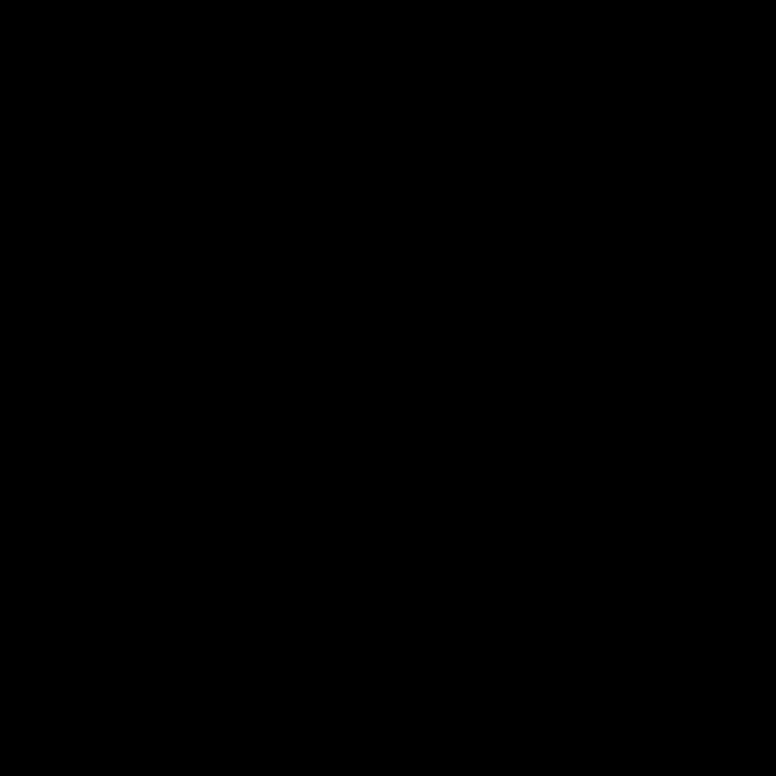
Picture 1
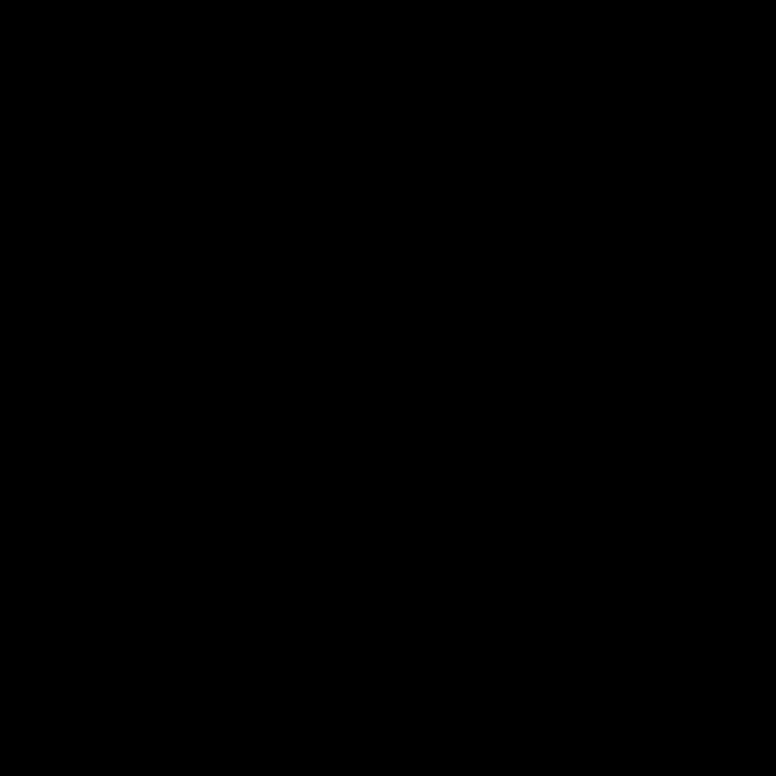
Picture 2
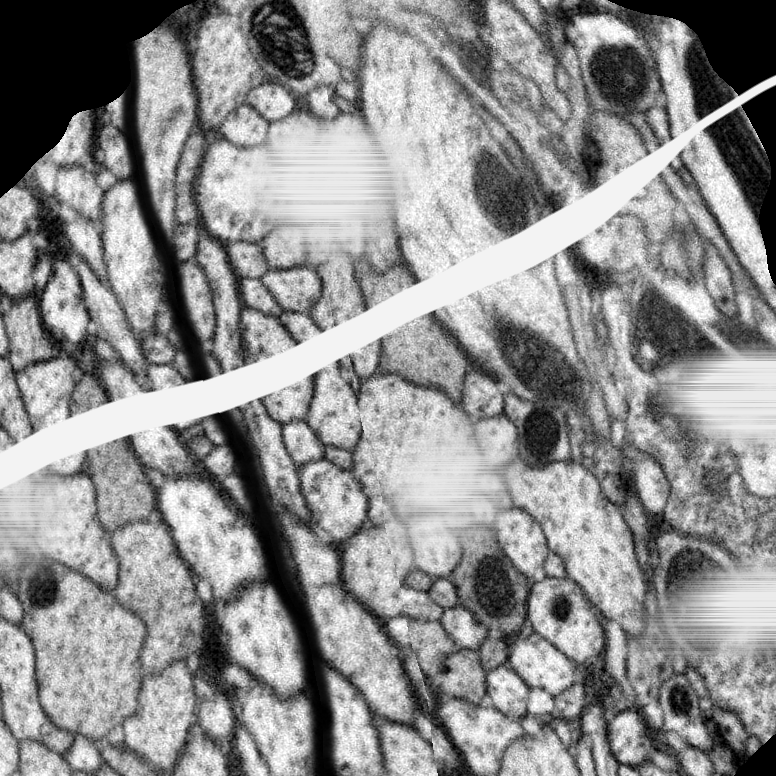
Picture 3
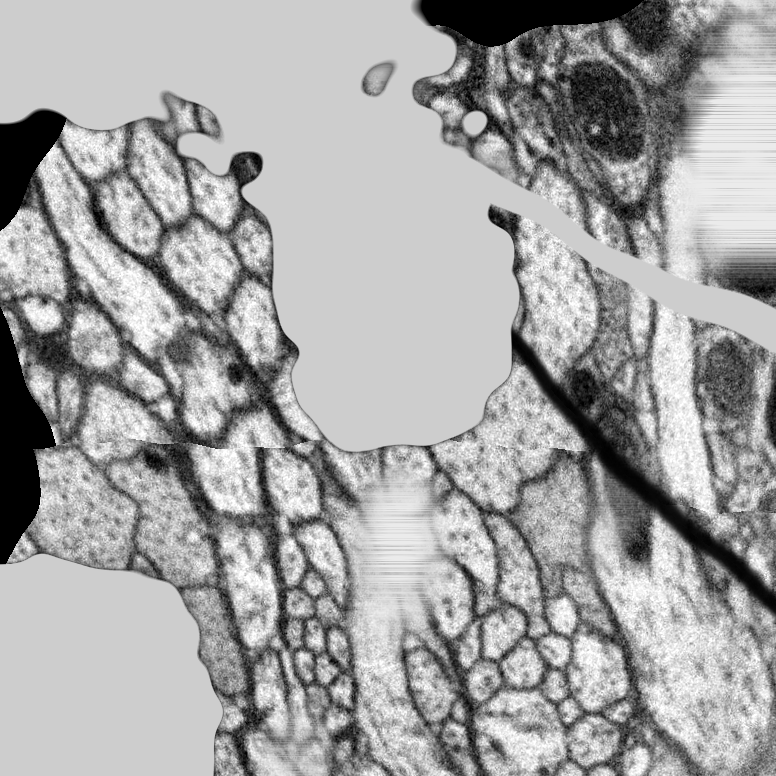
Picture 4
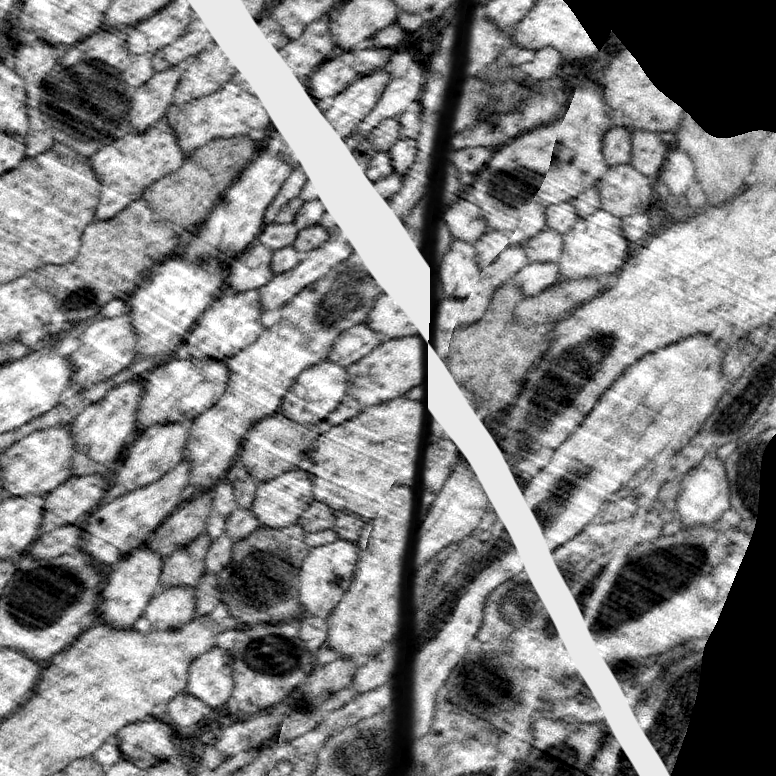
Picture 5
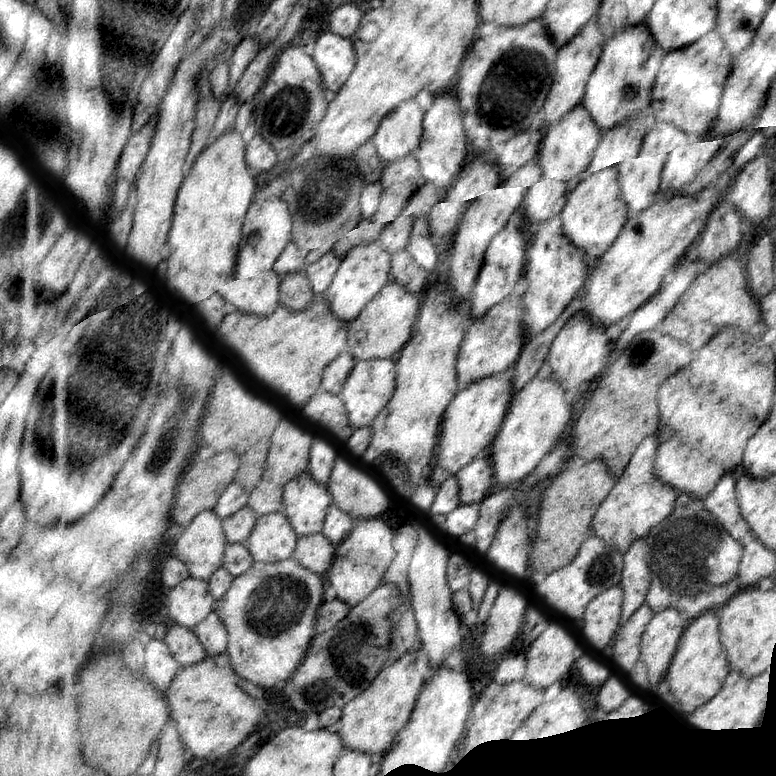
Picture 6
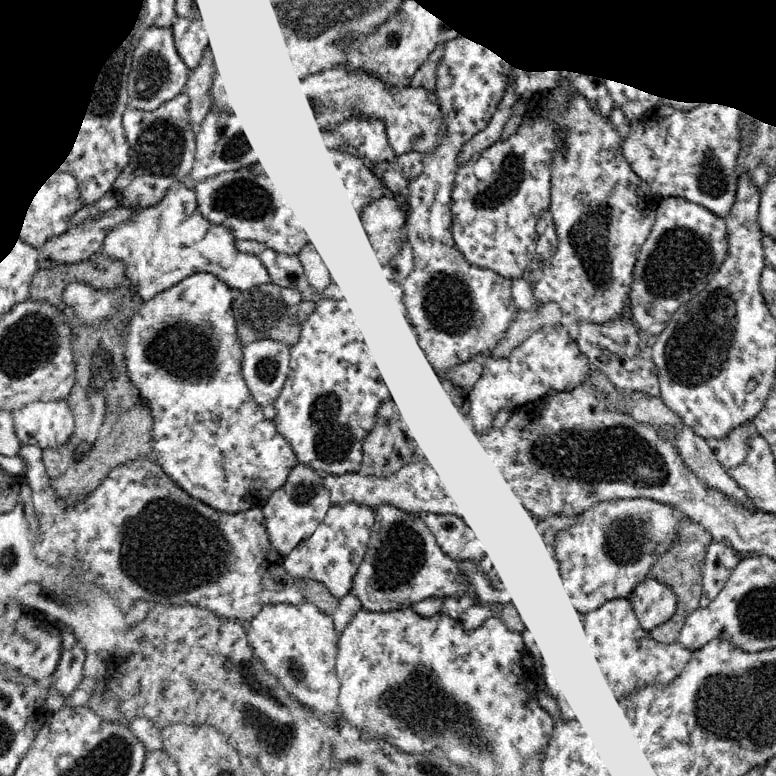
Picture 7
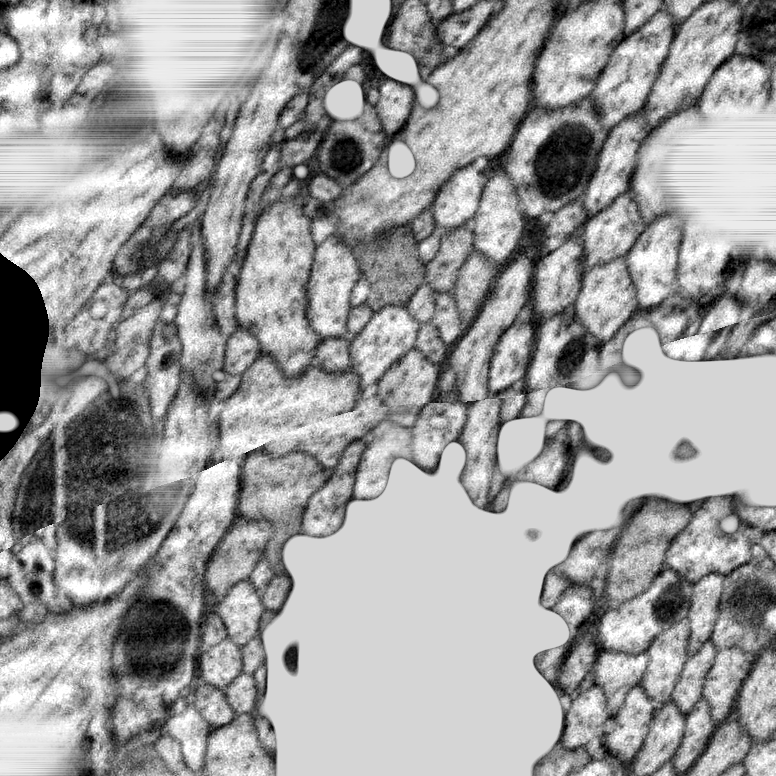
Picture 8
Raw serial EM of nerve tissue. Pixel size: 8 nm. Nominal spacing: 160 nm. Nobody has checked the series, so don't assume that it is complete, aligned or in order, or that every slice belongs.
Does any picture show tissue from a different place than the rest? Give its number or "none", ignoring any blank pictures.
7

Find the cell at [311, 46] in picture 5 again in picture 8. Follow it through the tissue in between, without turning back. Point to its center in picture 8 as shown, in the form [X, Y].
[617, 673]

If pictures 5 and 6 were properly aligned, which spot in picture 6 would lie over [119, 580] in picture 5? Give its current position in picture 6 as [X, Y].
[457, 120]

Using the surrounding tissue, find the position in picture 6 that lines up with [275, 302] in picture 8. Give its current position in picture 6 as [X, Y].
[202, 275]

